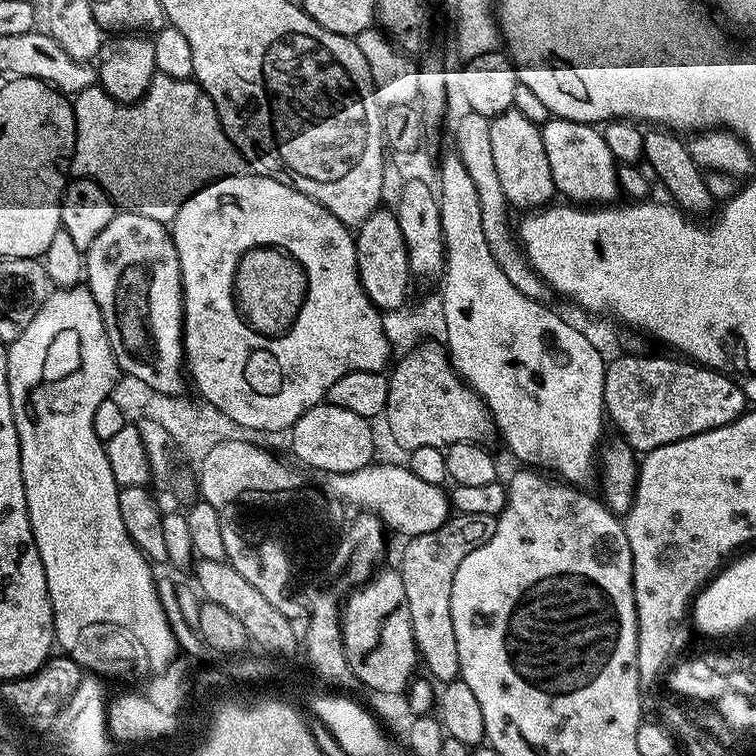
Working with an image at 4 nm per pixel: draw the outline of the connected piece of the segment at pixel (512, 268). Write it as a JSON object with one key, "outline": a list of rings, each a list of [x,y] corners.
{"outline":[[[465,111],[464,117],[456,124],[456,144],[454,151],[462,158],[462,166],[466,166],[466,171],[474,181],[474,187],[478,190],[478,202],[482,202],[482,230],[486,233],[486,242],[490,246],[490,254],[494,254],[494,262],[502,266],[502,274],[514,282],[514,287],[522,290],[526,298],[547,301],[550,296],[548,283],[532,271],[528,265],[528,259],[514,235],[514,228],[508,225],[508,212],[510,205],[506,194],[502,194],[502,182],[498,182],[498,173],[494,166],[494,154],[490,143],[490,119],[477,112]]]}

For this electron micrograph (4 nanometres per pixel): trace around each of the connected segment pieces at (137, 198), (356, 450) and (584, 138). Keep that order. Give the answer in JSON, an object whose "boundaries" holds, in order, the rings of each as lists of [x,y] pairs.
{"boundaries":[[[[158,74],[152,80],[152,84],[146,90],[144,97],[134,104],[119,104],[114,98],[110,98],[110,94],[106,94],[103,88],[93,86],[75,93],[72,113],[76,119],[76,148],[72,151],[71,171],[77,177],[98,181],[121,209],[137,212],[146,218],[154,218],[165,226],[171,225],[172,219],[178,214],[178,210],[187,196],[192,196],[199,188],[203,188],[205,184],[210,184],[212,181],[220,179],[221,176],[239,176],[246,168],[240,151],[228,141],[228,136],[220,129],[220,119],[210,102],[210,98],[192,78],[179,80],[173,76],[161,76]]],[[[330,403],[316,404],[298,422],[293,424],[293,446],[291,455],[296,455],[303,467],[317,468],[320,474],[337,472],[346,474],[354,470],[362,470],[373,463],[376,452],[376,440],[372,437],[372,428],[367,419],[350,410],[342,410],[342,406]]],[[[549,118],[540,125],[540,133],[542,146],[546,146],[546,159],[550,161],[550,174],[554,174],[554,186],[565,201],[577,206],[608,206],[621,195],[620,179],[616,173],[618,165],[599,127]]]]}

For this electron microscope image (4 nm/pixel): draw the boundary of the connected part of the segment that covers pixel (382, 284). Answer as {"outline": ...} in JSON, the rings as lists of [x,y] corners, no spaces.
{"outline":[[[388,210],[371,212],[360,225],[355,242],[358,274],[373,306],[384,314],[405,306],[412,271],[408,265],[408,247],[402,236],[402,226],[395,215]]]}

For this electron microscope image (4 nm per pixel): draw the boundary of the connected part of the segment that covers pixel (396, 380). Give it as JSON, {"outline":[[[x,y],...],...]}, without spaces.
{"outline":[[[421,342],[410,352],[401,355],[391,365],[388,376],[388,432],[398,447],[405,453],[418,450],[418,446],[434,446],[447,449],[449,444],[470,442],[478,444],[487,441],[488,435],[493,435],[494,425],[492,415],[484,405],[484,399],[456,373],[452,366],[452,358],[448,349],[440,342]]]}

